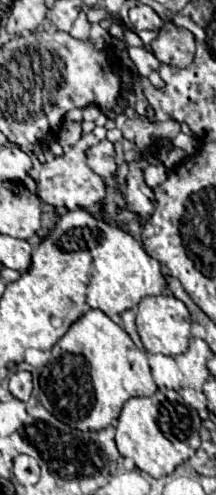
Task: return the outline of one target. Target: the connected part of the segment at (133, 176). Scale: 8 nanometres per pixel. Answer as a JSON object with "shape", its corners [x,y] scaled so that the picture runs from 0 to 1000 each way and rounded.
{"shape":[[[602,329],[602,354],[593,354],[593,382],[583,382],[583,414],[602,426],[639,434],[694,434],[713,422],[713,390],[657,362],[657,337],[676,329]]]}

